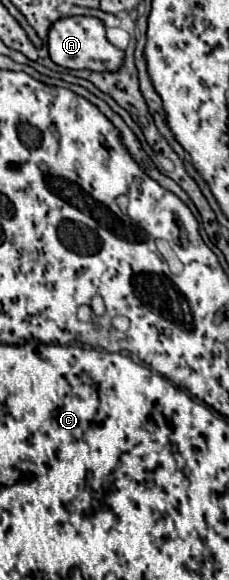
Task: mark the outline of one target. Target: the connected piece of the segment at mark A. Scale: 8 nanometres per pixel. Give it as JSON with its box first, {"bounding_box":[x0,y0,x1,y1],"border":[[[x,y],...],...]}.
{"bounding_box":[49,17,123,71],"border":[[[65,17],[49,29],[49,55],[67,69],[117,71],[123,65],[123,49],[111,45],[105,37],[105,25],[97,17]]]}

